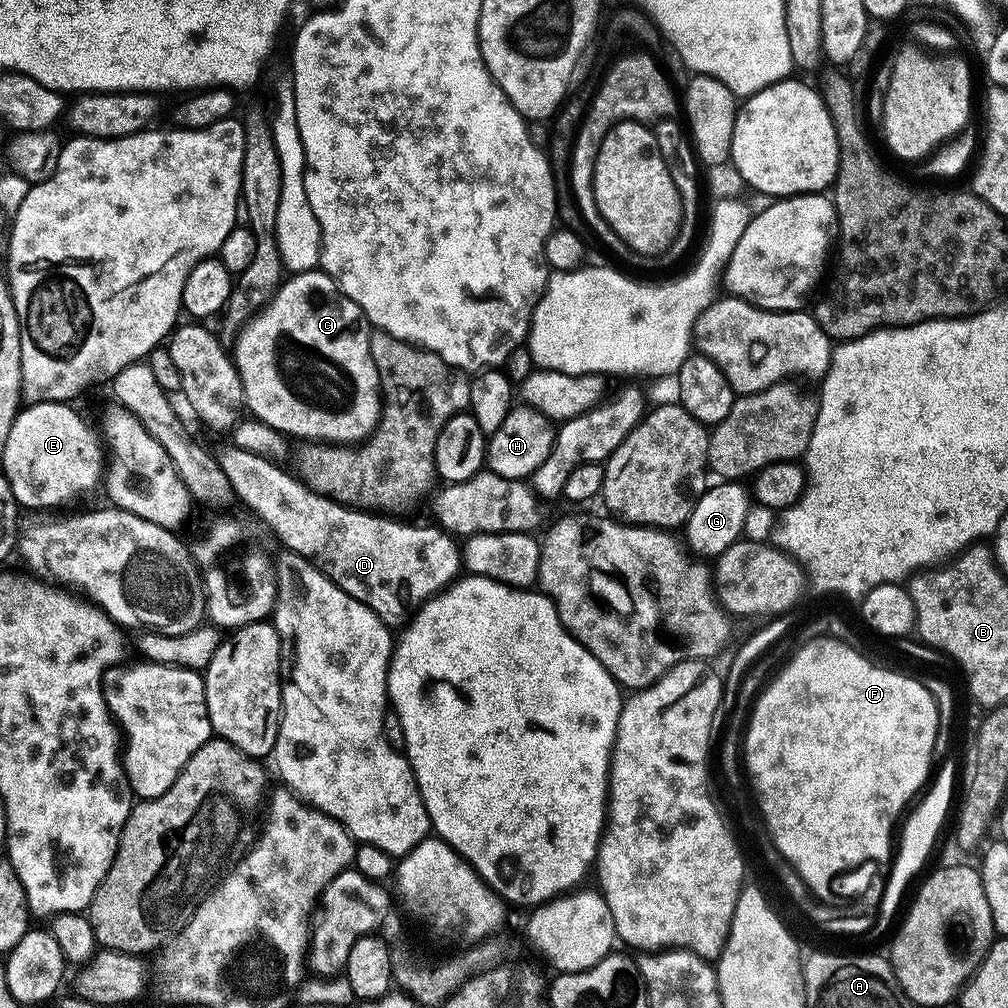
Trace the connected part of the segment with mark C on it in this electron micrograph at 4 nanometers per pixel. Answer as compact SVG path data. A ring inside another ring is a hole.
M323 270L297 272L289 275L281 283L280 287L277 288L271 300L234 337L234 343L236 343L236 352L234 348L234 363L242 382L244 403L247 411L255 419L261 420L266 426L270 426L275 432L279 432L285 437L302 436L300 438L306 442L352 444L365 441L376 428L376 424L380 420L380 410L382 407L380 375L374 366L374 358L370 354L371 337L370 325L368 319L364 317L363 310L345 292L341 292L336 282L331 280Z

